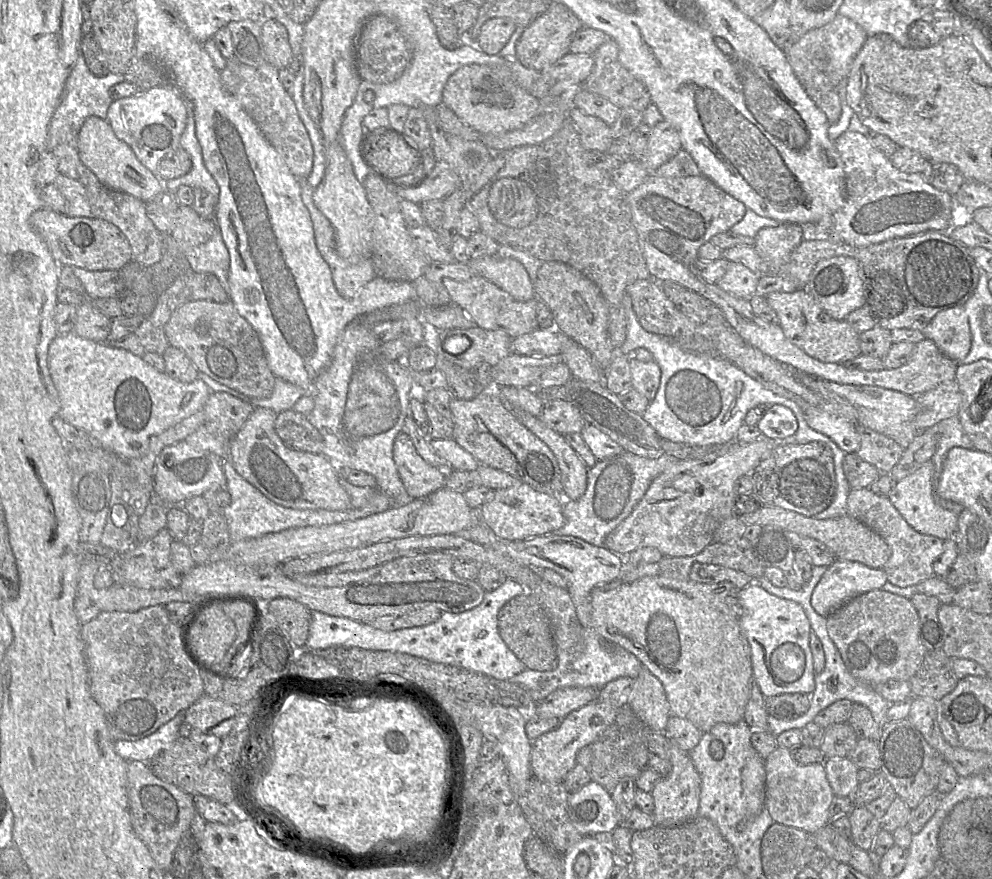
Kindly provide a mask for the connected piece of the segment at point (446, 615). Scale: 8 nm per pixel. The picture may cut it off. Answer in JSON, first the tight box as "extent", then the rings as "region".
{"extent":[303,578,527,680],"region":[[[508,578],[496,590],[485,592],[482,602],[471,610],[462,613],[442,612],[441,617],[434,623],[395,631],[383,631],[369,623],[311,611],[308,638],[303,649],[357,647],[367,650],[400,652],[437,663],[457,666],[499,680],[509,680],[527,667],[502,640],[498,631],[498,613],[509,600],[523,593],[525,593],[525,588],[517,581]]]}

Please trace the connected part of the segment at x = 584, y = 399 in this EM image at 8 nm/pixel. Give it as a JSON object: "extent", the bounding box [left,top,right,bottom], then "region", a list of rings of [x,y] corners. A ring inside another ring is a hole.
{"extent":[565,376,664,458],"region":[[[572,376],[565,384],[565,400],[579,411],[587,425],[597,427],[619,444],[624,451],[646,458],[659,458],[664,454],[661,437],[643,416],[628,410],[619,395],[611,392],[603,382],[586,382]]]}

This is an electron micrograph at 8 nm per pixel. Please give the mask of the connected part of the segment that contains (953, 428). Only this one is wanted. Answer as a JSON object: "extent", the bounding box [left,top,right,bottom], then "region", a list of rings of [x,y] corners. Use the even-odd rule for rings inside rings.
{"extent":[930,416,974,497],"region":[[[957,416],[944,419],[930,429],[934,430],[937,440],[937,448],[932,457],[934,465],[933,486],[937,497],[937,483],[940,480],[943,462],[948,452],[954,447],[974,449],[974,446]]]}

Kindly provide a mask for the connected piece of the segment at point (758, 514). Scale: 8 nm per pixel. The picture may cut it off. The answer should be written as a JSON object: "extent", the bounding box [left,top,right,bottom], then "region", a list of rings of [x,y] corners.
{"extent":[739,506,891,569],"region":[[[764,506],[739,518],[745,525],[774,525],[791,532],[795,537],[814,538],[829,547],[837,558],[860,562],[871,568],[883,569],[891,554],[889,546],[879,534],[848,514],[818,520],[781,507]]]}

